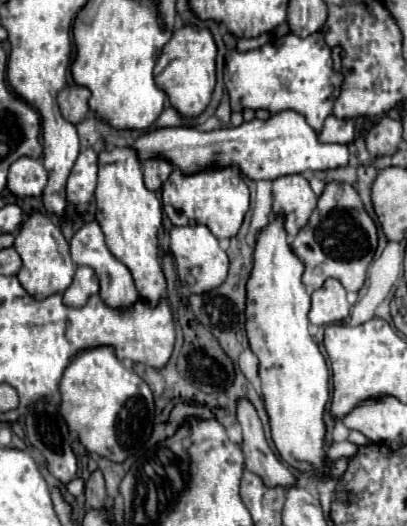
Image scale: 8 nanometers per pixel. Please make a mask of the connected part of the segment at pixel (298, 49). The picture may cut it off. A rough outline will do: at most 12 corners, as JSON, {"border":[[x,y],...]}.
{"border":[[287,33],[231,51],[233,111],[301,113],[315,131],[333,113],[321,33]]}

